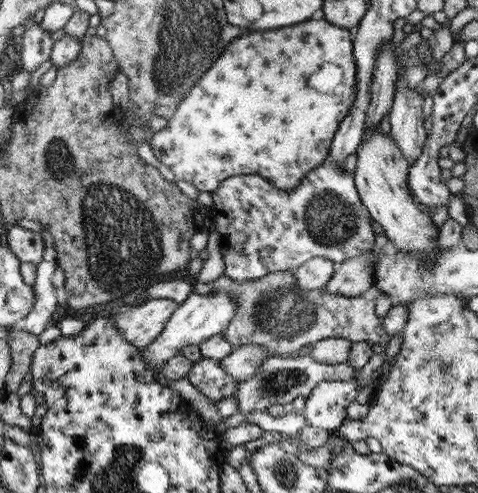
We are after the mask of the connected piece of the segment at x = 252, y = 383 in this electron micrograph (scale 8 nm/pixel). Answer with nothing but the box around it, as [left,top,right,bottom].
[229,356,357,414]

